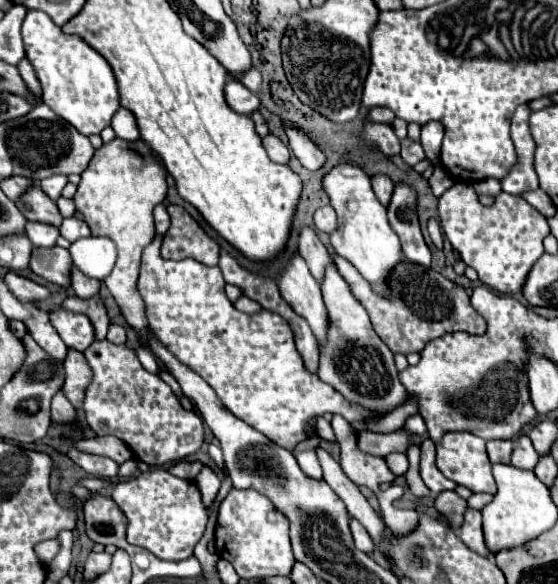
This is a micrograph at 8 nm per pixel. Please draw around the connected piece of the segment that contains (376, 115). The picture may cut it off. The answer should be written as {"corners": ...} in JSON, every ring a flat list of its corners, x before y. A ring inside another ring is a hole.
{"corners":[[375,106,369,112,369,116,373,122,383,122,383,124,391,124,395,120,395,114,391,110,387,110,387,106]]}

